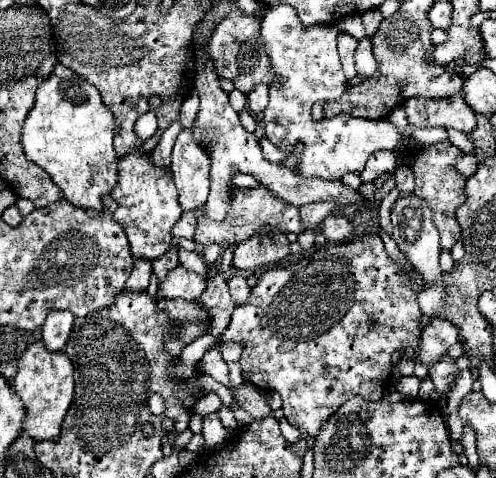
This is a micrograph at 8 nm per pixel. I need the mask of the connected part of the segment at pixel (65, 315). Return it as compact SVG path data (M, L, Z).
M51 311L43 323L43 343L47 351L61 351L69 339L73 327L73 313L69 311Z

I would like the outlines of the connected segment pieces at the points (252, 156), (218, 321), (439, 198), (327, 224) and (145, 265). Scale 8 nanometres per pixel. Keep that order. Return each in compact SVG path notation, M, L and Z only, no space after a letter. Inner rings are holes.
M197 63L197 75L195 75L195 89L199 91L199 117L195 121L195 141L203 143L203 147L207 147L207 153L211 157L211 191L205 203L205 215L211 221L221 223L227 215L227 207L231 205L231 197L233 197L233 175L235 173L249 173L253 175L261 185L265 185L273 195L281 197L285 203L291 205L305 205L305 203L315 203L315 201L335 201L337 207L353 203L353 201L361 201L361 195L349 187L345 187L339 181L329 181L329 179L321 179L321 177L303 177L301 173L297 173L295 169L289 169L281 163L271 163L263 157L259 141L253 133L245 131L245 127L239 123L239 115L237 111L231 107L227 93L219 87L219 77L213 73L211 63Z
M215 275L213 279L209 277L207 279L207 289L205 293L199 297L199 301L211 311L211 317L213 317L213 323L211 323L211 333L221 339L223 331L227 329L229 325L229 319L231 319L231 313L235 309L235 303L227 291L227 283L221 275Z
M437 143L437 145L421 149L413 163L413 173L415 173L415 191L413 193L417 197L425 199L429 209L433 211L433 223L439 229L443 251L451 251L453 245L461 239L461 227L455 219L455 209L465 199L465 177L459 175L457 171L449 171L449 167L455 165L455 159L459 153L461 151L457 147L453 147L451 143Z
M325 217L323 219L323 233L329 241L335 241L335 243L351 241L353 231L355 231L355 225L345 217Z
M135 259L133 271L125 283L125 289L129 291L145 291L149 287L149 279L151 279L151 261L149 259Z

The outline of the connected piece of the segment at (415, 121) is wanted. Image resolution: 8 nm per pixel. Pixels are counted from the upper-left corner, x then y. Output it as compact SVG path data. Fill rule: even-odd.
M463 91L447 99L425 99L413 97L405 101L407 121L415 127L445 127L471 133L477 125L475 111L467 107Z

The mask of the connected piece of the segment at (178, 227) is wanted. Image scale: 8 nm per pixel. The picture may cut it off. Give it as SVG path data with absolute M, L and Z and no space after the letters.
M189 211L189 213L183 213L181 219L175 223L173 237L193 239L193 235L195 235L195 211Z

